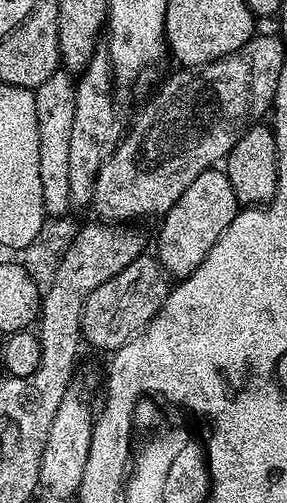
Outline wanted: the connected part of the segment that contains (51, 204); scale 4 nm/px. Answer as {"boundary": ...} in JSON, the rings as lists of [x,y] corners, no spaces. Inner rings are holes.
{"boundary":[[[58,69],[35,87],[40,134],[40,176],[45,212],[52,217],[69,214],[70,201],[70,128],[74,126],[74,93],[76,85],[69,72]]]}

